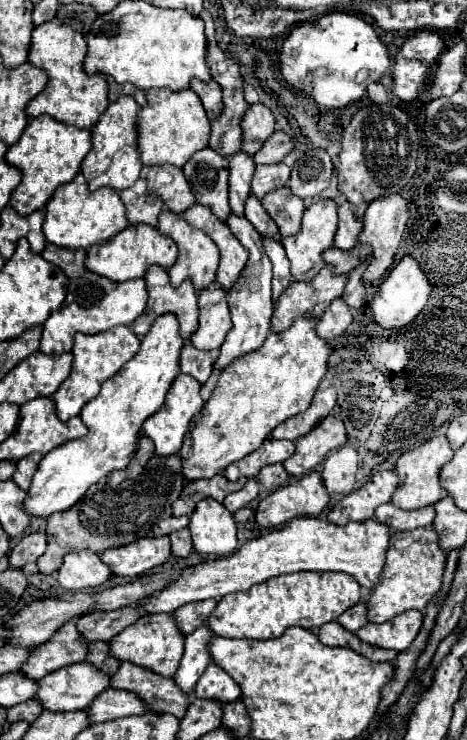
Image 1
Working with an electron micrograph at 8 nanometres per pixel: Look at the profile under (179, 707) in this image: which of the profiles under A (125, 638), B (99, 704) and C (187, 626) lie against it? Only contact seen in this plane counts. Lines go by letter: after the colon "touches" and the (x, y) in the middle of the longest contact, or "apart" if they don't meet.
A: touches (147, 669)
B: touches (135, 695)
C: apart

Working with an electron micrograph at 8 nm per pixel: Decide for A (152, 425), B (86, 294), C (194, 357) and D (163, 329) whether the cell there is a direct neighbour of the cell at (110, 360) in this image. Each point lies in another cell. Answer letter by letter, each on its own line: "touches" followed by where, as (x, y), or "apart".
A: apart
B: touches (95, 333)
C: apart
D: touches (111, 376)

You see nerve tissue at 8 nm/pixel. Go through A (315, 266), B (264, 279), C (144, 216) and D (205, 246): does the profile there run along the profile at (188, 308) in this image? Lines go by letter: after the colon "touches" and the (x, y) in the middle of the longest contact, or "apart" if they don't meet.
A: apart
B: apart
C: apart
D: touches (181, 282)

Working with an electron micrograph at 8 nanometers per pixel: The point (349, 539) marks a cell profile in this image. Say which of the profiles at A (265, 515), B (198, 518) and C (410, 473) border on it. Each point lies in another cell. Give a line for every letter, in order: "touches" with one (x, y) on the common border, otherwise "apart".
A: touches (294, 518)
B: touches (227, 554)
C: apart

